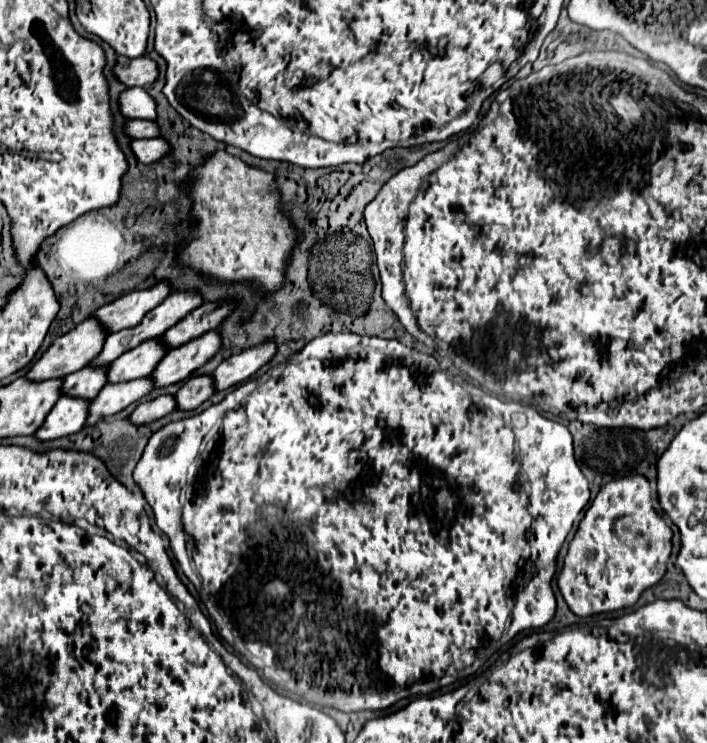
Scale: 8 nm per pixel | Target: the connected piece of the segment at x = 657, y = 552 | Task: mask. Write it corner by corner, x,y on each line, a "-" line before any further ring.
644,476
618,478
604,484
592,504
588,506
576,536
568,544
568,554
564,558
562,570
558,574
558,588
576,616
592,616
602,612
616,612
630,608
638,602
640,594
654,586
666,572
668,558
672,554
672,530
662,522
658,512
650,502
650,484

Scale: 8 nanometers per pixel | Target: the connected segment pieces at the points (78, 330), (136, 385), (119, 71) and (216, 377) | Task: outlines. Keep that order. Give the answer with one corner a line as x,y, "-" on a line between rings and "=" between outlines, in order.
86,318
84,322
80,322
76,328
72,328
68,334
56,338
52,342
52,346
42,354
40,360
36,360
32,364
32,368
26,372
26,378
32,380
32,382
42,382
42,380
52,380
52,378
64,378
72,372
78,372
82,370
94,356
98,356
98,352
102,350
102,344
106,340
106,332
104,328
92,320
92,318
=
148,376
142,380
134,380
130,384
106,384
98,392
98,396
90,402
86,426
94,426
98,420
124,410
128,404
140,400
142,396
150,394
152,390
154,390
154,386
=
118,56
112,72
128,88
132,88
132,86
144,88
144,86
152,84
158,76
156,62
150,60
148,56
140,56
140,58
134,58
134,60
130,60
126,56
=
258,348
258,352
232,354
212,372
214,390
222,392
226,388
242,384
252,374
256,374
266,364
266,360
270,360
270,356
274,356
274,348

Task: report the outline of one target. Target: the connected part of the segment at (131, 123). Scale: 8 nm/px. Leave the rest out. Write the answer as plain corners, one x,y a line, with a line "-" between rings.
128,120
124,124
124,134
130,138
156,138
158,136
158,126
152,120

